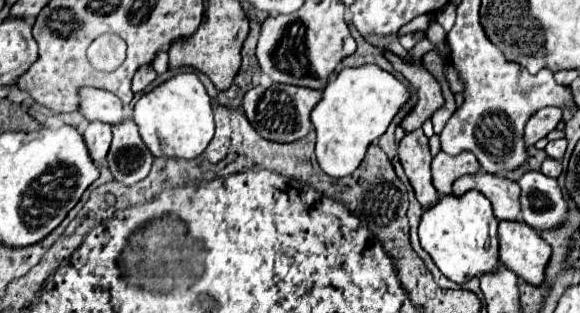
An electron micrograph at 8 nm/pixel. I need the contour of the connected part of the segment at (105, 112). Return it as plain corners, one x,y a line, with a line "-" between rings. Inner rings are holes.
79,88
79,108
77,108
89,122
101,120
109,124
119,124
125,118
123,104
115,94
99,88

